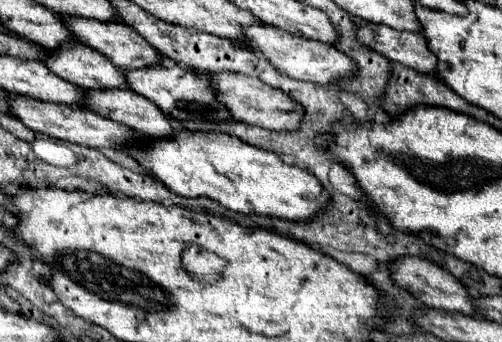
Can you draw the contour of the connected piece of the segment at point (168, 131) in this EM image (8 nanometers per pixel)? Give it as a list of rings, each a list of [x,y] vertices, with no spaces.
[[[116,90],[116,92],[92,92],[92,108],[96,114],[116,120],[134,128],[136,132],[146,132],[150,138],[174,138],[176,128],[172,126],[170,118],[148,98],[130,92],[130,90]]]

